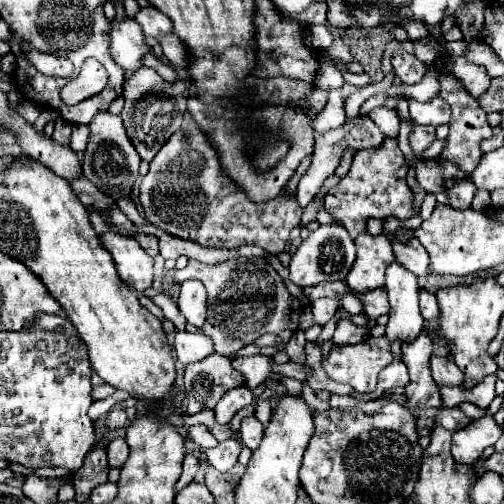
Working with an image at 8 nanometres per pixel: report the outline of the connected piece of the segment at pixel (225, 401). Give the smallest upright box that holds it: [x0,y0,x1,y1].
[215,387,253,423]

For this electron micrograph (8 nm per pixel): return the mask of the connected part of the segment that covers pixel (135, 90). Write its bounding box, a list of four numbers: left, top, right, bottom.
[121,67,191,163]

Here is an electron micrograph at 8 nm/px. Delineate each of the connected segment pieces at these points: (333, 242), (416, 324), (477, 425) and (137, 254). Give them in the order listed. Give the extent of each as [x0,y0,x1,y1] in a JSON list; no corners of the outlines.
[[289,223,355,287],[385,263,423,343],[451,417,501,465],[101,231,153,295]]

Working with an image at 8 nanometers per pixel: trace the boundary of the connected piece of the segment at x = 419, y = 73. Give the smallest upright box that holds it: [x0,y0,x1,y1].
[393,53,425,85]

